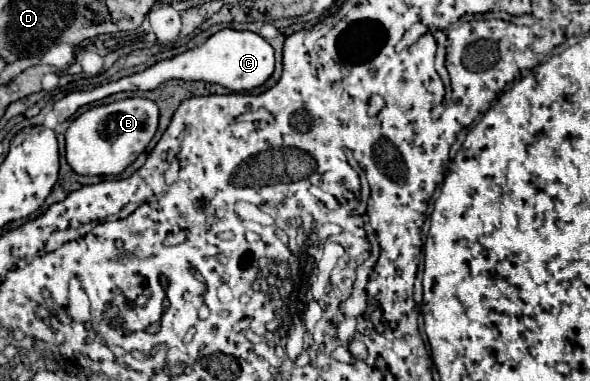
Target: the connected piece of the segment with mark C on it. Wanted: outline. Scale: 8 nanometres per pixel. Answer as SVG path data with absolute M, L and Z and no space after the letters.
M222 29L218 33L214 33L212 37L208 37L202 45L194 47L194 49L188 49L180 55L174 55L170 59L164 59L164 61L158 61L154 63L152 67L136 73L136 75L128 75L128 77L122 77L120 81L112 81L112 83L106 83L106 85L100 85L100 87L94 87L90 91L74 91L74 93L68 93L66 97L62 97L60 101L54 103L54 113L58 115L60 121L66 121L70 119L80 107L88 105L88 103L94 103L94 101L100 101L108 95L114 95L114 93L120 93L120 91L134 91L136 89L142 89L142 91L148 91L148 89L156 89L158 85L170 81L170 79L184 79L184 81L208 81L208 83L218 83L218 85L224 85L232 91L248 91L248 89L254 89L254 87L260 87L274 71L274 49L270 47L270 43L266 39L262 39L260 35L252 33L252 31L236 31L236 29Z

